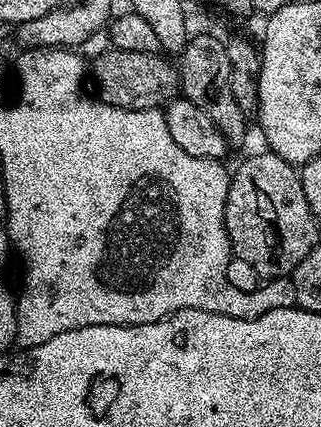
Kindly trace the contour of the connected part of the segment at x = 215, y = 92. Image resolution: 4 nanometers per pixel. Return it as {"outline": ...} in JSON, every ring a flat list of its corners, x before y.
{"outline":[[193,34,178,56,178,70,183,98,198,105,198,109,202,109,202,113,214,121,229,144,242,142,248,131,248,123,244,120,247,119,246,113,234,101,234,93,230,90,230,57,226,57,225,40,215,39,212,35]]}

